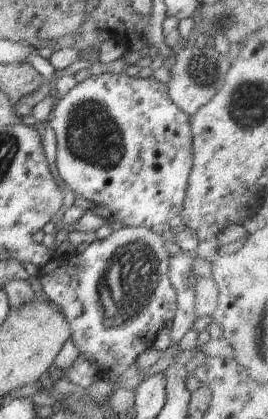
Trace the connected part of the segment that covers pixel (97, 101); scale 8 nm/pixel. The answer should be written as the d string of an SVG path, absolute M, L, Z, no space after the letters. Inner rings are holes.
M110 68L77 83L62 97L55 97L47 125L55 130L57 139L56 176L76 196L107 207L112 217L127 227L161 229L171 218L179 216L193 166L192 132L190 116L169 98L167 85L153 76L148 79L130 77L119 68Z

